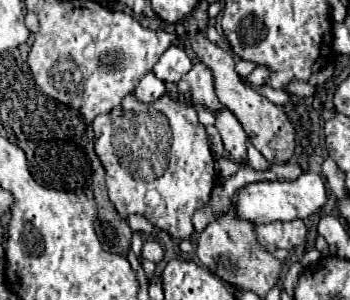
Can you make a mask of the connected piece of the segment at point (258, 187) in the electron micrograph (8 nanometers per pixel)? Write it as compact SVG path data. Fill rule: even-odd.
M301 173L295 181L267 181L251 183L237 191L237 215L253 223L271 223L271 221L293 221L305 219L327 203L325 183L317 173Z

